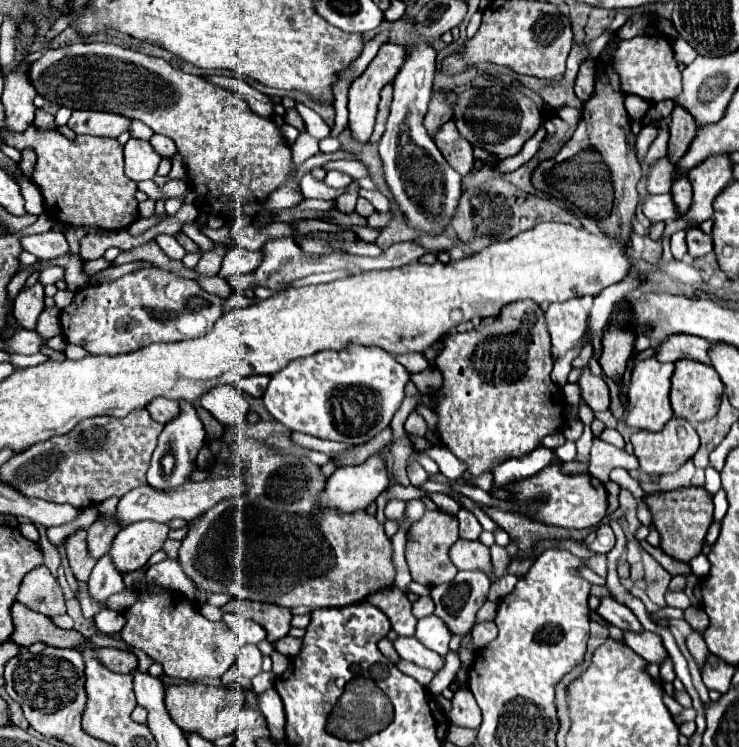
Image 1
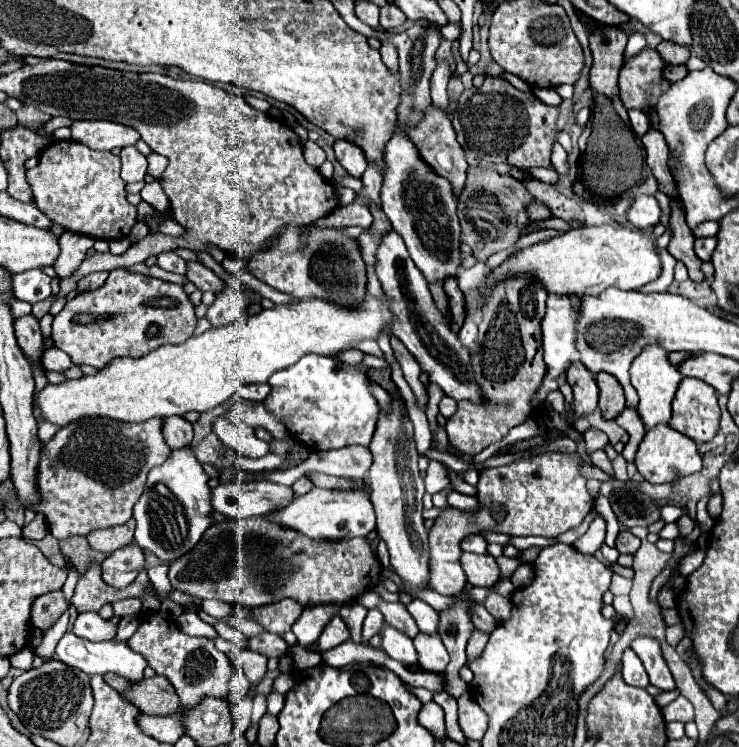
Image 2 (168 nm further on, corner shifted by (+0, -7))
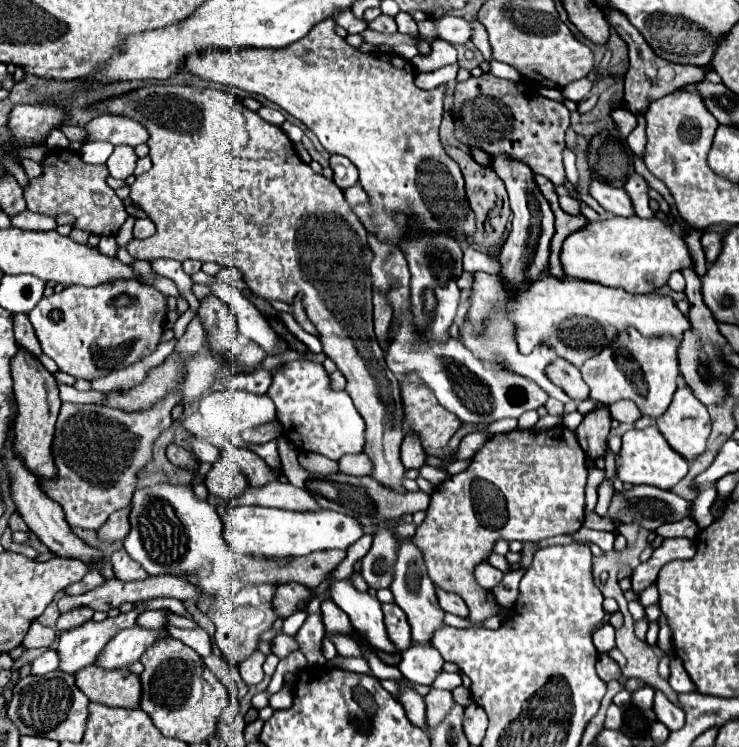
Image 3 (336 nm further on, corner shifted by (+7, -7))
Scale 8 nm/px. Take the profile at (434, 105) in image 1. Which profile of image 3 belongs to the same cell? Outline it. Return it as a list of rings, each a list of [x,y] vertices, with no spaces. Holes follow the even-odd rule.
[[[438,38],[432,42],[432,54],[430,56],[414,56],[410,62],[414,64],[416,70],[430,72],[430,70],[442,68],[446,64],[454,64],[456,62],[456,48],[454,48],[454,44]]]

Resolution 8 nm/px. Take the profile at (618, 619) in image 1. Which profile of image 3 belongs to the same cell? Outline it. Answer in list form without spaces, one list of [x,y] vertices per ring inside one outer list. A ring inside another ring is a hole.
[[[656,692],[654,698],[654,712],[658,720],[668,728],[668,730],[680,730],[684,726],[684,712],[676,704],[672,704],[662,692]]]

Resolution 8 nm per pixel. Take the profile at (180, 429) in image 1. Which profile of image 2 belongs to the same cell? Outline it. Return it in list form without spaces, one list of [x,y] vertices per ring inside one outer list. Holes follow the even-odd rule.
[[[193,446],[173,448],[165,464],[149,472],[145,490],[133,508],[133,518],[137,520],[137,528],[135,528],[137,544],[167,562],[173,562],[185,552],[189,552],[213,522],[209,518],[213,508],[211,504],[207,504],[211,496],[207,480],[209,476],[203,472],[199,460],[195,458]],[[157,484],[165,484],[171,494],[155,492]]]

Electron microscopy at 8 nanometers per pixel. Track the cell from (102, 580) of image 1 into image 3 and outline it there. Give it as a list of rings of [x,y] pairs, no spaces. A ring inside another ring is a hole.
[[[134,606],[132,612],[120,614],[116,618],[106,618],[104,622],[86,622],[80,628],[68,630],[60,634],[56,652],[60,658],[58,670],[62,672],[78,672],[90,664],[94,664],[96,656],[108,644],[108,640],[120,632],[122,628],[130,628],[136,624],[136,618],[144,612],[142,606]]]

